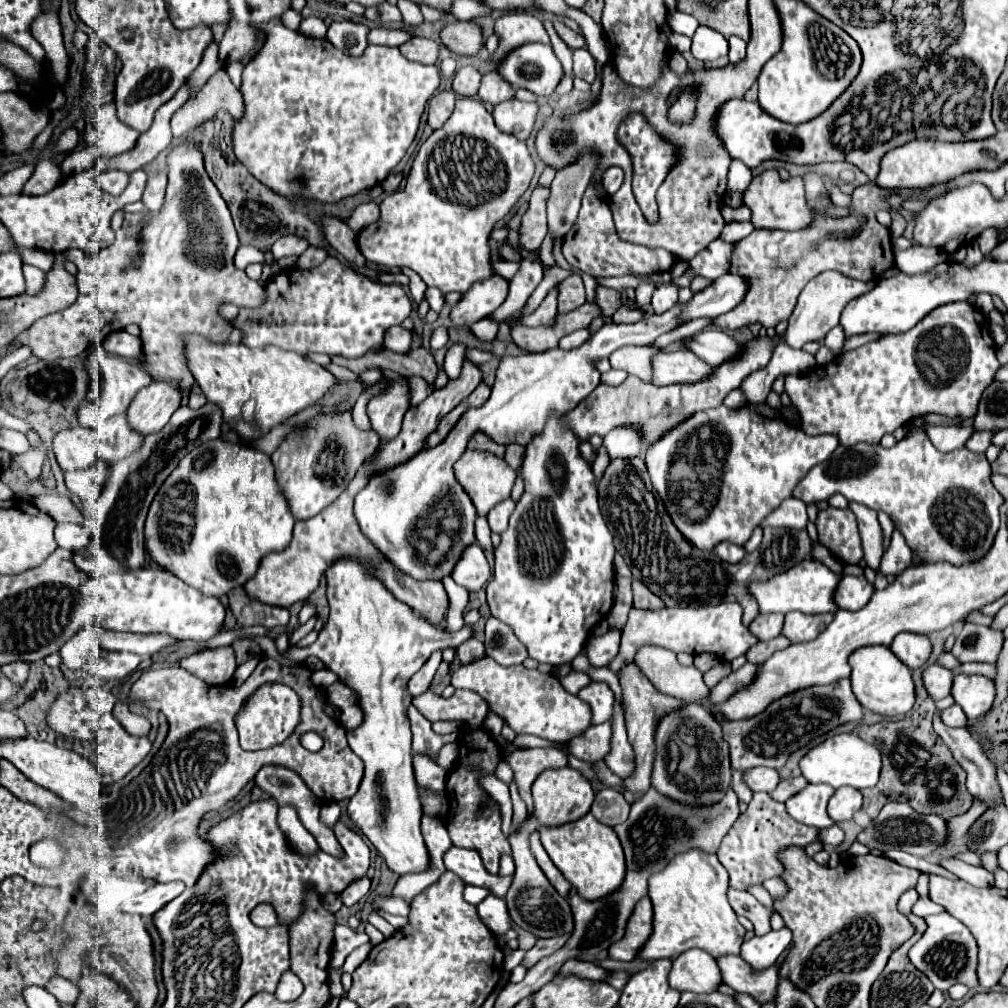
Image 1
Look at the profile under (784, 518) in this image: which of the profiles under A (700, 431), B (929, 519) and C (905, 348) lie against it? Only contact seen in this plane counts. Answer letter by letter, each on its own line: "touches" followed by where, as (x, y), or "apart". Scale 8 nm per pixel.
A: touches (774, 510)
B: touches (800, 499)
C: apart

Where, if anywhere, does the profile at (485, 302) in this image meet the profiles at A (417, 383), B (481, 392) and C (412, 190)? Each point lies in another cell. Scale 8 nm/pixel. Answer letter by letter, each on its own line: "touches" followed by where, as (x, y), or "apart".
A: apart
B: apart
C: touches (477, 281)

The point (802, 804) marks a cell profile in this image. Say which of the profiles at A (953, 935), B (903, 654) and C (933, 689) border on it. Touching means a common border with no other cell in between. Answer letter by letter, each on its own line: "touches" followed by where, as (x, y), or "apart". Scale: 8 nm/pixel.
A: apart
B: apart
C: apart

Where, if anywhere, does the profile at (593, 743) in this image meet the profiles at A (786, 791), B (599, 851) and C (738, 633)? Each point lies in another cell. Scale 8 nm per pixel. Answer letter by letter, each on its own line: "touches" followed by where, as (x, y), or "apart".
A: apart
B: apart
C: apart

